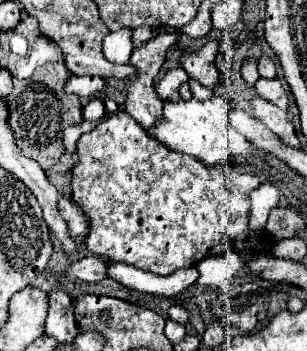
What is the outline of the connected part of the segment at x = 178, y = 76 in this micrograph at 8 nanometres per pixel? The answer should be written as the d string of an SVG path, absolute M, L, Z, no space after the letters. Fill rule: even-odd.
M171 68L171 74L165 74L161 80L161 98L177 102L179 100L177 88L187 80L189 80L189 76L185 74L183 68Z

